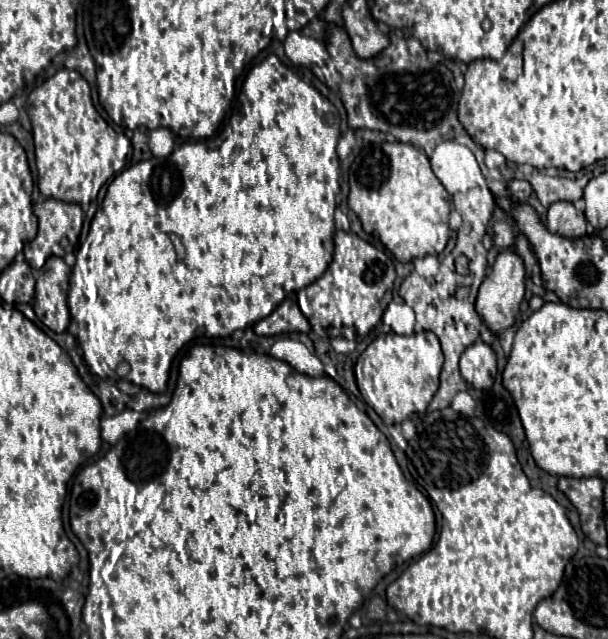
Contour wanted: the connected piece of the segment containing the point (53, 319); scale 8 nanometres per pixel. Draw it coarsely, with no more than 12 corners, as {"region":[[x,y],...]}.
{"region":[[50,257],[32,309],[54,333],[68,329],[70,267]]}

